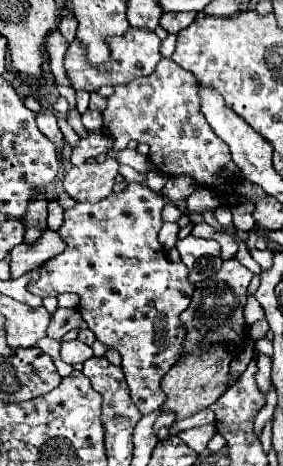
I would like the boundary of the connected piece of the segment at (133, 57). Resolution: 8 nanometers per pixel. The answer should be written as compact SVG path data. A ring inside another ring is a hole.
M129 27L123 37L111 37L109 45L111 45L111 61L98 67L91 67L85 61L85 51L81 49L81 45L77 41L73 41L69 45L69 51L65 55L65 69L67 69L67 75L75 89L95 91L102 86L123 85L135 77L151 75L161 59L161 53L159 53L161 39L153 31L147 31L147 29Z

